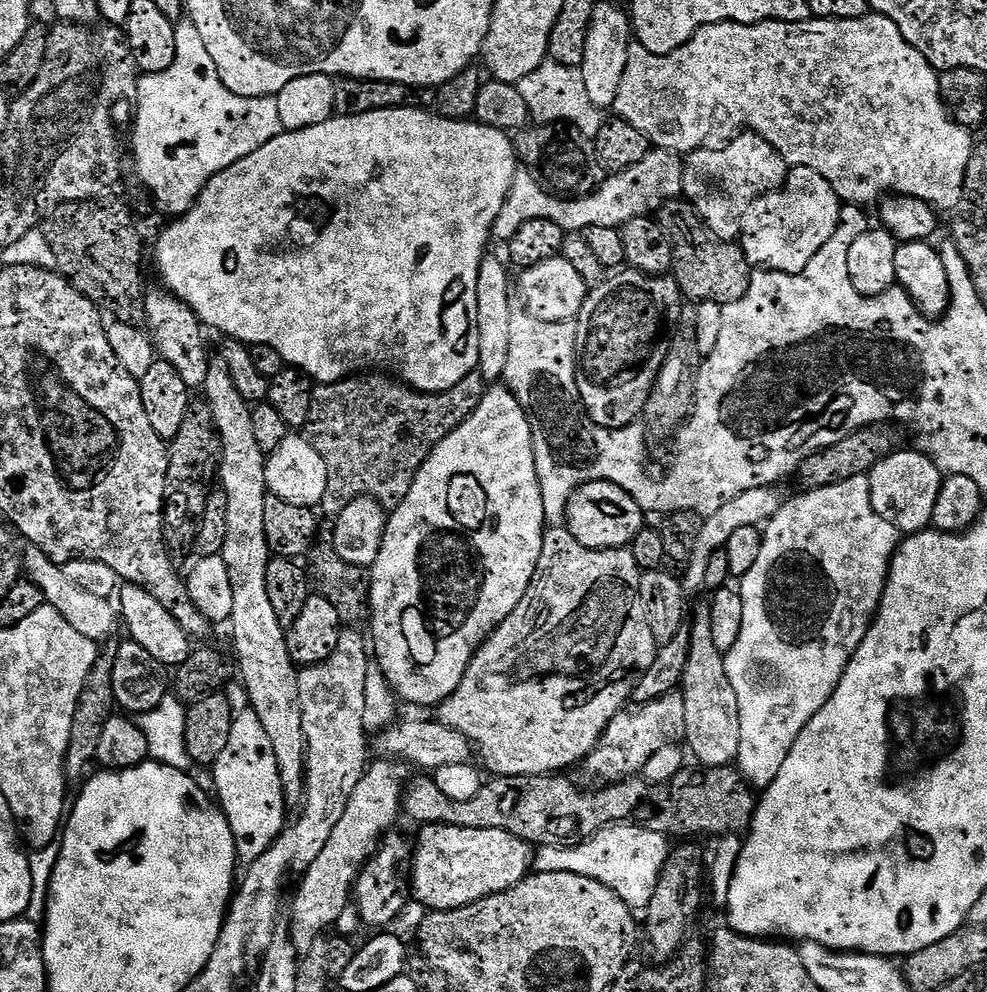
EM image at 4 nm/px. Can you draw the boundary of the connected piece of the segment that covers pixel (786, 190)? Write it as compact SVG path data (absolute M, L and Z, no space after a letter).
M792 168L782 188L758 197L750 206L740 231L740 249L753 269L798 274L830 242L830 234L840 225L841 207L842 202L819 174L809 168Z

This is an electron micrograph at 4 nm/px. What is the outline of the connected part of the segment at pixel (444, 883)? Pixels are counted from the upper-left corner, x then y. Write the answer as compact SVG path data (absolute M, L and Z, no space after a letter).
M425 824L419 829L420 837L417 838L416 844L414 840L414 851L410 856L410 865L412 864L412 896L420 904L425 904L425 909L434 912L445 912L446 910L454 910L461 908L467 904L478 902L482 898L486 898L490 894L498 894L502 890L506 890L510 886L514 886L518 882L522 882L524 877L530 872L530 848L524 841L518 839L514 834L510 834L506 830L470 830L462 826L446 826L445 824Z

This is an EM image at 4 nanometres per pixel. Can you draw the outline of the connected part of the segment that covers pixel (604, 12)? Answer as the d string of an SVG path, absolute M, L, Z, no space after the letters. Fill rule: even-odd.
M612 4L598 5L588 20L588 33L583 33L582 55L578 60L580 77L586 82L586 98L590 98L593 109L611 109L615 105L618 86L622 84L622 74L626 70L629 44L629 17L625 13L623 16Z

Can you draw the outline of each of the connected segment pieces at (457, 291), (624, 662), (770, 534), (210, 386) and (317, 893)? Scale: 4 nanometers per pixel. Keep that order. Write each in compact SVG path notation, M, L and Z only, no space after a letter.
M412 107L374 110L370 114L358 114L357 116L337 116L333 114L329 120L318 126L310 126L293 132L285 130L270 142L266 142L266 146L254 150L254 154L246 154L246 158L234 162L234 166L230 166L219 172L214 178L210 178L208 185L200 191L200 197L196 199L196 203L179 218L173 219L176 221L161 234L160 241L156 244L156 268L160 271L161 278L164 279L163 287L171 292L173 296L178 297L179 300L183 300L185 304L192 307L196 312L196 317L200 319L201 325L207 326L209 329L211 329L210 327L217 328L218 331L225 332L223 334L225 337L238 340L245 346L265 344L279 354L285 365L299 368L305 376L311 378L316 384L333 384L339 380L347 380L350 376L373 372L376 374L391 374L407 384L409 388L418 392L445 392L454 386L458 386L458 382L462 382L467 376L473 375L478 368L479 334L476 325L476 319L478 318L478 270L480 269L480 263L484 261L485 255L489 251L488 239L494 236L496 219L500 217L500 212L508 200L512 185L518 179L518 173L516 173L518 157L513 137L507 132L491 128L472 118L448 120L445 116L433 114L431 111L429 111L430 113L423 112L420 108Z
M552 526L545 531L542 542L542 554L538 558L538 566L522 602L505 620L496 627L488 641L472 656L470 666L462 678L458 690L450 694L438 705L440 723L461 732L473 749L484 759L483 767L497 776L551 776L568 770L571 764L579 765L588 759L588 755L596 749L600 735L606 726L629 703L632 689L640 680L640 675L648 669L650 662L656 657L657 643L654 634L650 634L648 619L644 613L644 603L640 597L640 578L642 570L634 562L634 554L628 548L587 548L568 533L567 527Z
M867 476L858 478L846 478L846 482L838 482L834 486L822 486L821 488L809 488L799 493L793 500L788 499L781 503L778 514L769 520L763 529L762 550L758 550L758 562L750 566L750 570L739 581L738 591L742 598L742 630L738 634L738 642L724 657L724 669L726 678L730 678L730 686L734 686L734 694L738 700L738 718L740 719L740 745L738 754L734 761L735 767L740 769L745 781L753 789L763 790L778 778L778 770L782 770L782 762L786 762L786 754L794 746L798 734L826 706L830 694L838 686L850 658L858 650L862 638L866 638L868 628L872 625L872 618L876 614L876 609L880 607L880 599L884 593L884 584L888 580L888 565L892 562L892 553L900 547L902 533L896 529L886 518L882 518L874 510L870 502L870 482Z
M223 366L209 367L202 387L206 407L212 412L212 421L216 423L216 434L219 437L218 484L224 487L224 496L228 501L224 504L224 547L222 559L230 586L234 594L234 606L230 617L232 624L232 640L236 643L236 656L240 659L238 678L244 683L244 692L248 695L251 711L258 714L262 722L262 730L266 730L266 738L270 738L270 746L274 746L274 758L278 762L278 774L282 782L285 805L299 805L304 799L304 774L308 758L308 747L302 730L302 706L298 698L298 666L292 661L288 652L288 637L285 625L274 614L270 606L270 598L266 595L266 566L270 559L266 530L264 529L264 498L269 495L268 483L264 481L266 453L254 439L254 422L252 408L247 400L238 394L230 374Z
M376 758L369 763L364 770L364 777L354 786L354 794L350 794L350 802L346 802L346 810L342 810L342 818L338 818L338 826L334 826L334 832L330 834L330 840L322 846L322 852L309 866L307 872L299 877L300 885L296 888L296 897L292 900L292 932L290 939L296 947L297 953L311 953L315 949L316 941L325 935L327 928L331 929L336 919L342 914L342 910L350 907L350 901L354 896L356 880L368 861L376 854L377 848L389 835L392 823L402 816L402 797L406 785L409 783L409 765L387 758Z

